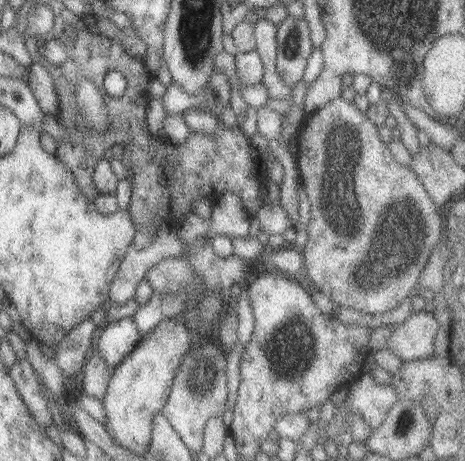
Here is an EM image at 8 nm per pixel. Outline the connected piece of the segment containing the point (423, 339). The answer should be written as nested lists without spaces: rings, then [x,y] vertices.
[[[424,310],[410,313],[401,323],[396,323],[390,327],[390,336],[385,340],[384,348],[395,354],[401,362],[418,360],[433,356],[433,338],[436,334],[436,319],[432,312]]]

